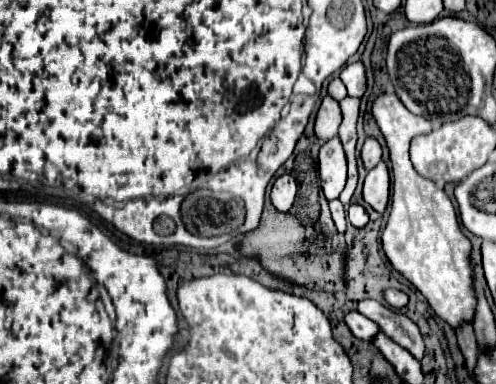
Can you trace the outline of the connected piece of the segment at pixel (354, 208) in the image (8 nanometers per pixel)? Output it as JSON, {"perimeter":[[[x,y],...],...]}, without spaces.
{"perimeter":[[[350,205],[348,207],[348,221],[354,225],[354,227],[364,227],[368,223],[368,213],[362,205]]]}

